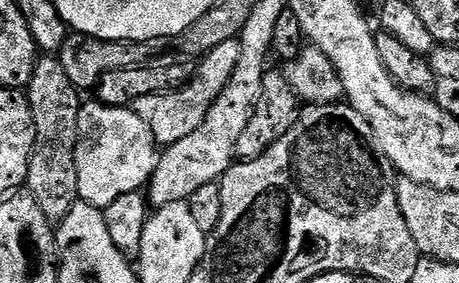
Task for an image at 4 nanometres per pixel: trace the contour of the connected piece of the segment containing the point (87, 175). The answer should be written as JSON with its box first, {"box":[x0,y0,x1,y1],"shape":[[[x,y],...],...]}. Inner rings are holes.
{"box":[76,99,160,209],"shape":[[[92,99],[90,103],[81,104],[78,115],[78,131],[80,136],[76,142],[76,170],[78,171],[78,191],[80,200],[90,203],[99,209],[105,209],[114,199],[127,193],[139,193],[154,175],[156,164],[160,161],[160,153],[154,135],[142,119],[130,107],[119,109],[109,105],[101,105]]]}

